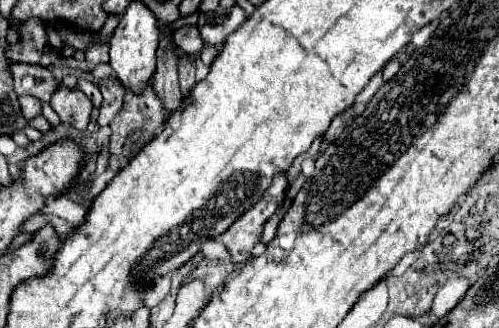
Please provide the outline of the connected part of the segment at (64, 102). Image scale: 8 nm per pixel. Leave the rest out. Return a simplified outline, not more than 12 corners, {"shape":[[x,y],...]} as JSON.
{"shape":[[63,85],[51,107],[77,131],[87,127],[93,103],[83,91]]}

